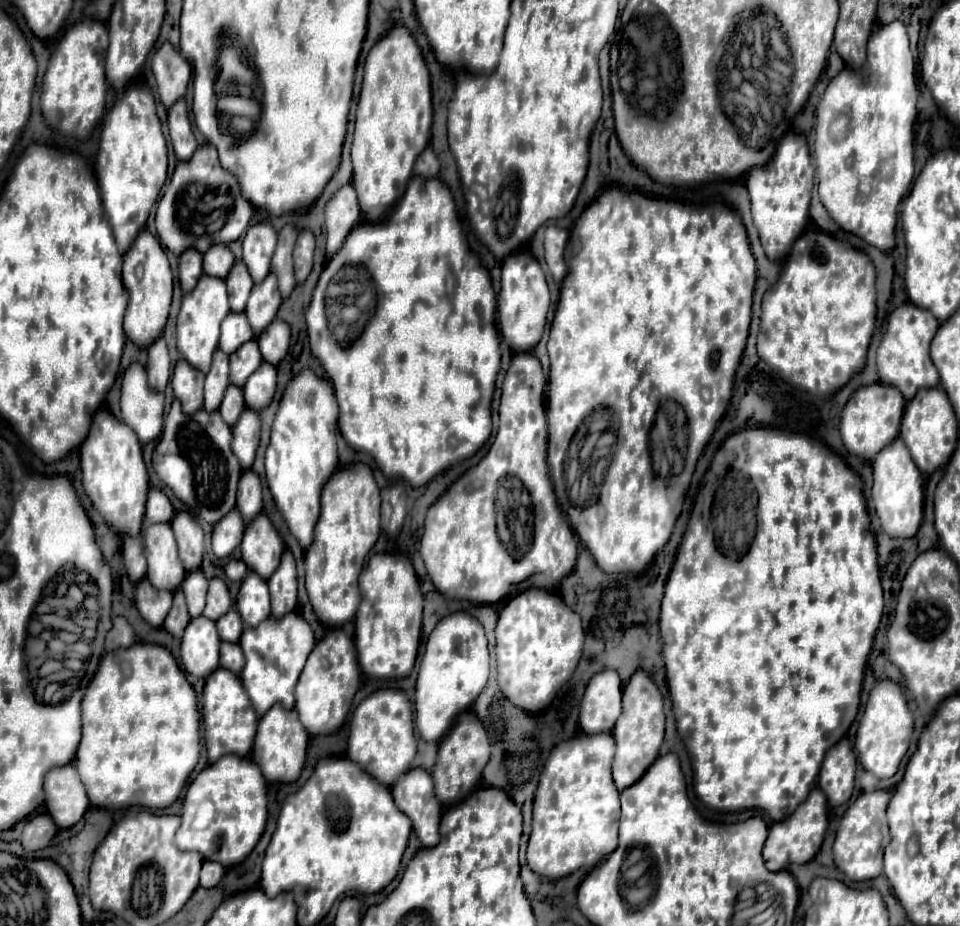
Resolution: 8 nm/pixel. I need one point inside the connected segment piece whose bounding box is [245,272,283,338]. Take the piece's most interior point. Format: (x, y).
(264, 302)

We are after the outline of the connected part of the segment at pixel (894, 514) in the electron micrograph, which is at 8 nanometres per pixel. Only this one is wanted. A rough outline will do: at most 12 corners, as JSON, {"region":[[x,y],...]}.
{"region":[[897,438],[873,462],[873,502],[889,538],[913,538],[923,478]]}

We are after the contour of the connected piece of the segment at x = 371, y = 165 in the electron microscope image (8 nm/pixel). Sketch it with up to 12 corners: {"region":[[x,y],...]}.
{"region":[[395,26],[369,52],[351,146],[367,222],[405,194],[431,80]]}

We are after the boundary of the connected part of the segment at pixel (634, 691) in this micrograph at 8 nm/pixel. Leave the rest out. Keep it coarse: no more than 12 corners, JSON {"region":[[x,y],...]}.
{"region":[[643,670],[623,688],[613,728],[617,790],[657,760],[663,698]]}

